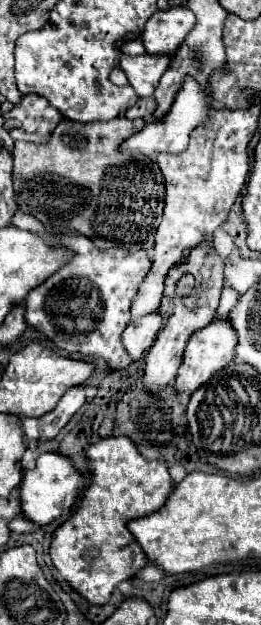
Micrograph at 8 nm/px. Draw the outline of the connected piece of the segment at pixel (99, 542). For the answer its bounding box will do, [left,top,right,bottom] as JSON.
[51,436,173,604]

